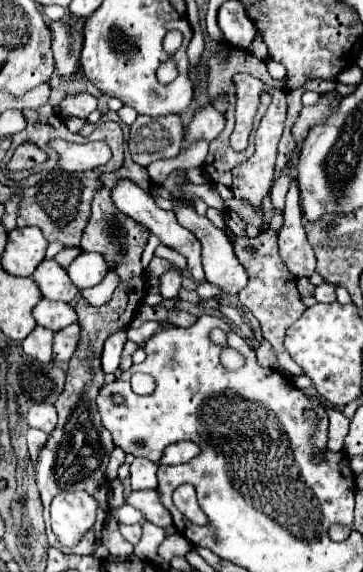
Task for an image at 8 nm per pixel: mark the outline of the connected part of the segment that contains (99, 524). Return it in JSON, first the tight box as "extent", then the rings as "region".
{"extent":[35,150,151,554],"region":[[[125,150],[125,162],[117,172],[111,174],[101,174],[101,182],[103,188],[97,190],[97,196],[93,198],[91,204],[91,218],[83,230],[83,240],[81,240],[81,250],[85,252],[99,252],[103,254],[109,270],[113,270],[119,276],[119,286],[115,288],[111,300],[99,308],[89,306],[87,300],[79,300],[75,306],[75,312],[79,316],[79,328],[81,328],[81,338],[77,344],[75,354],[71,356],[69,362],[69,372],[67,372],[67,382],[65,382],[65,390],[61,392],[59,400],[55,402],[57,414],[59,414],[59,422],[57,428],[49,434],[47,444],[41,448],[39,452],[39,460],[35,464],[35,476],[37,476],[37,488],[41,492],[41,500],[45,506],[45,525],[50,527],[50,507],[51,500],[55,494],[59,494],[61,490],[85,490],[89,494],[93,494],[99,502],[96,522],[89,530],[89,534],[83,536],[83,540],[79,542],[77,548],[73,548],[75,554],[95,554],[95,548],[101,546],[101,530],[109,515],[107,476],[105,476],[105,468],[109,462],[109,454],[113,450],[113,440],[109,436],[109,430],[101,424],[101,416],[97,412],[97,392],[103,386],[105,380],[105,372],[101,368],[101,350],[105,340],[123,328],[129,328],[133,314],[137,312],[137,306],[141,306],[141,300],[145,298],[147,290],[147,274],[141,266],[141,254],[143,248],[147,246],[147,238],[149,238],[149,230],[131,220],[129,216],[117,212],[113,200],[111,200],[111,190],[113,184],[121,178],[129,178],[133,180],[139,188],[143,188],[145,192],[149,192],[151,188],[151,178],[147,174],[147,168],[135,164],[131,160],[129,150]]]}

